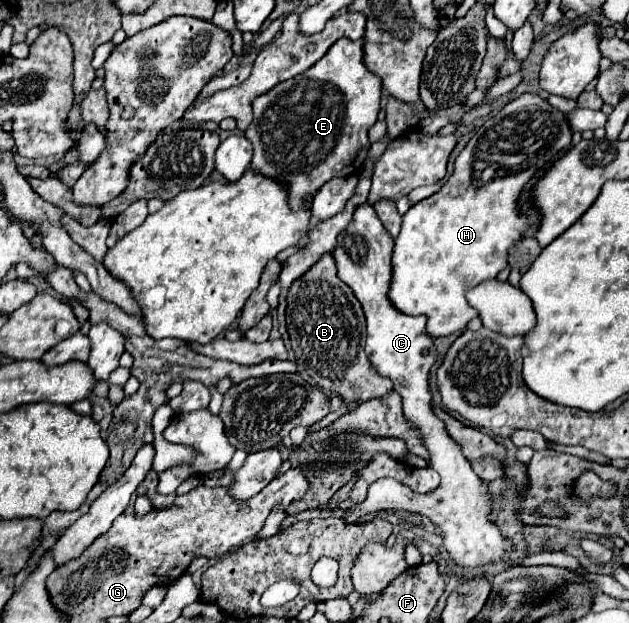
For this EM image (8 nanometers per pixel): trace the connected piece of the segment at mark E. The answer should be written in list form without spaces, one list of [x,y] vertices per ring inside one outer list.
[[[337,41],[331,45],[329,53],[301,77],[293,77],[275,85],[267,93],[253,99],[253,121],[245,129],[245,137],[253,145],[251,171],[261,173],[263,177],[281,181],[287,187],[289,207],[293,211],[307,207],[311,209],[313,195],[333,177],[351,177],[361,171],[361,165],[369,151],[367,131],[377,121],[381,109],[381,79],[363,65],[363,41]]]

